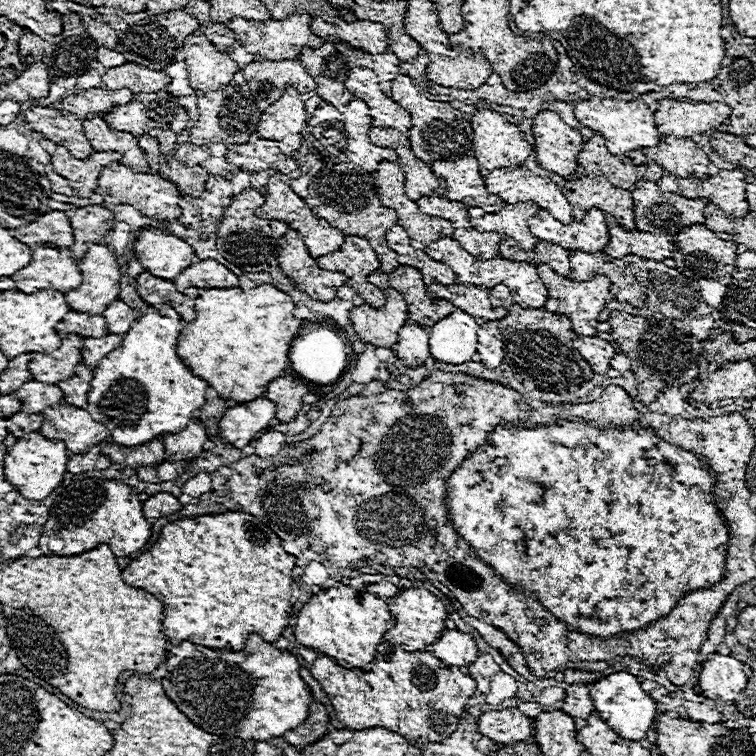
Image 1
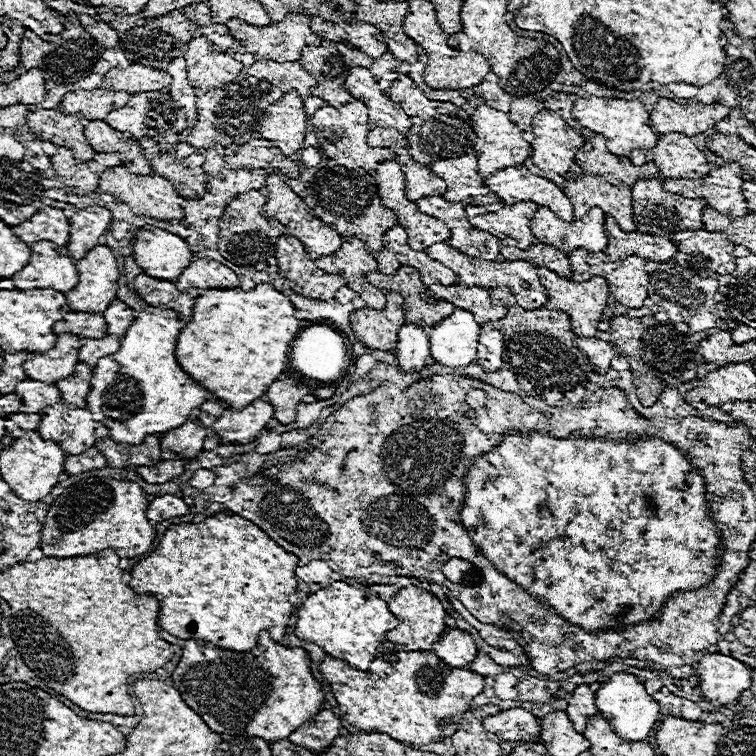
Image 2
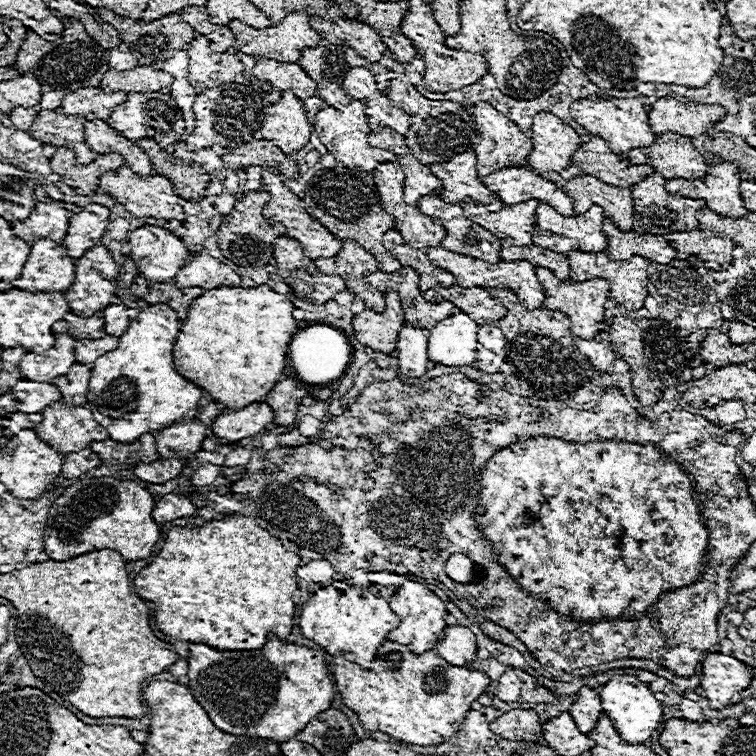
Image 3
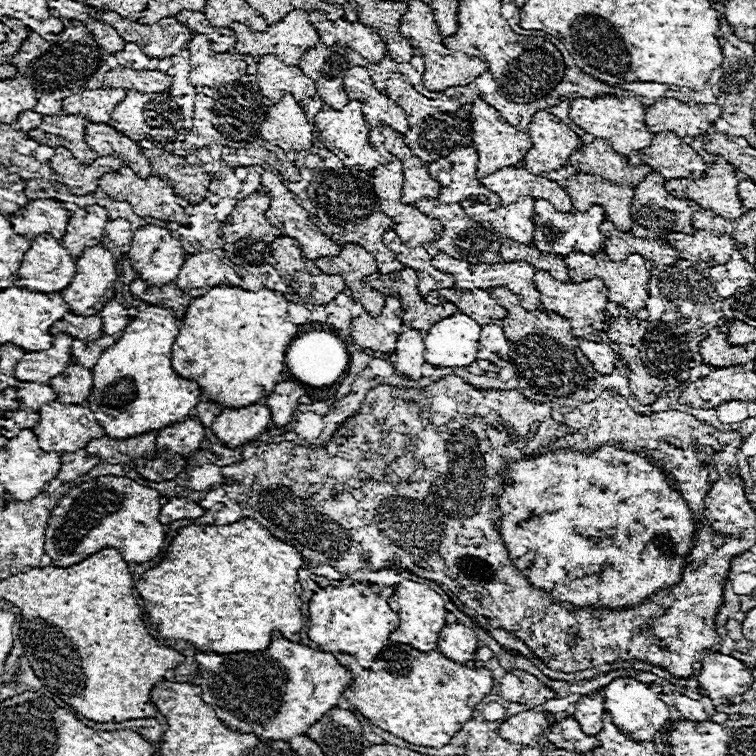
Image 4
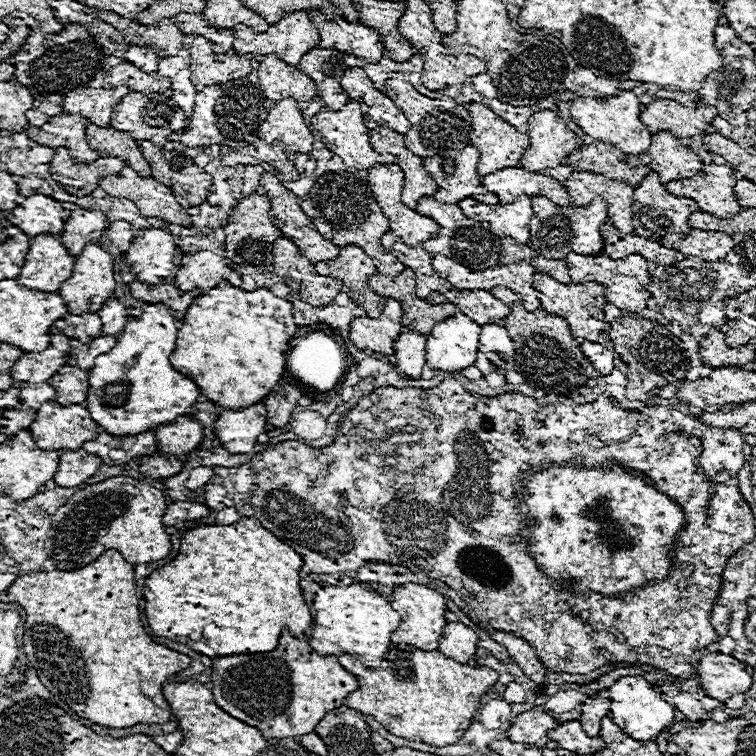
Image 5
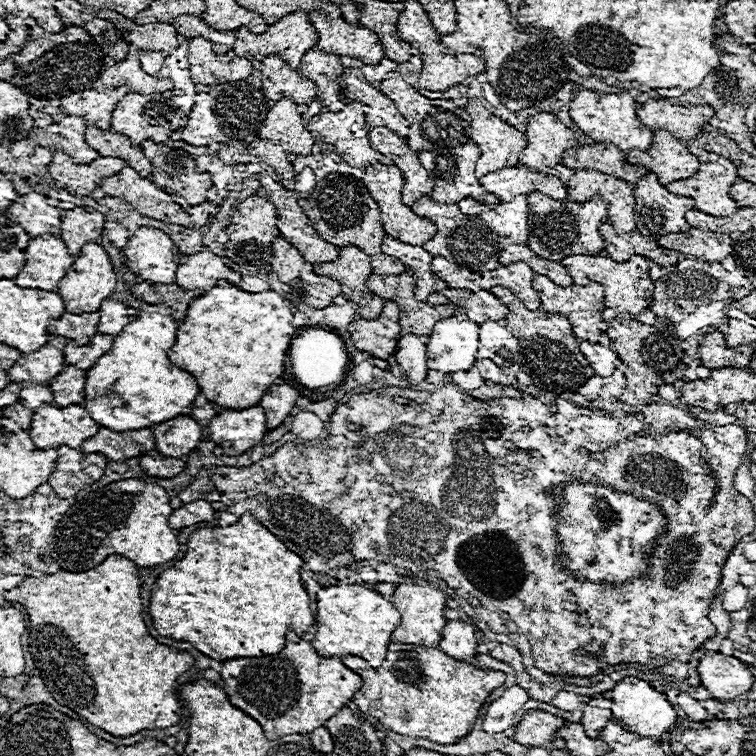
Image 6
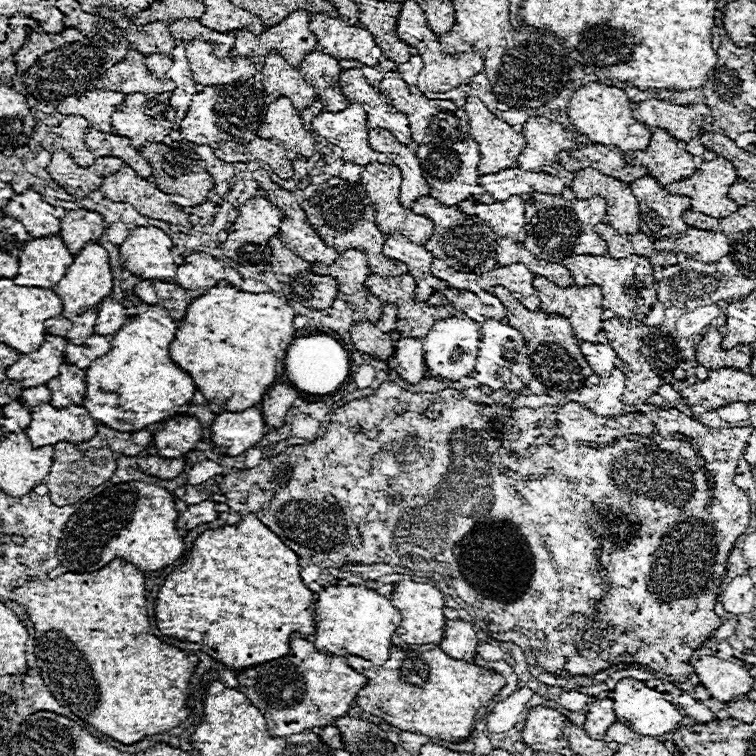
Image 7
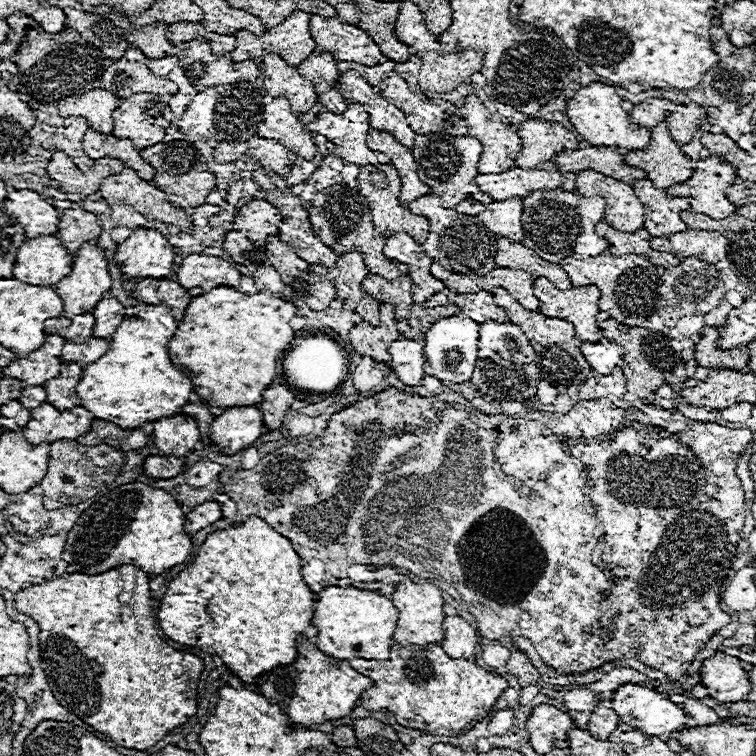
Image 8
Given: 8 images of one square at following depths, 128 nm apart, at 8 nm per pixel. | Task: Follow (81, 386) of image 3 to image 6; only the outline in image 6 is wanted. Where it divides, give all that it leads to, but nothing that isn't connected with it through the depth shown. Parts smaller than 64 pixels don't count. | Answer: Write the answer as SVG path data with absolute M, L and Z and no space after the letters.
M62 368L54 380L50 380L50 390L54 394L54 402L58 406L70 406L70 404L82 404L84 402L84 382L86 372L78 372L78 368Z

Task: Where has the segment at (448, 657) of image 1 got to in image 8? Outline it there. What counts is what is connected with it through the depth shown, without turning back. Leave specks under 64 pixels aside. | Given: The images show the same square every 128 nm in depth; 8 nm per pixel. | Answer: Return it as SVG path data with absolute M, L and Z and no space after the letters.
M446 616L446 640L442 640L442 648L452 658L474 660L478 650L478 634L468 620L460 616Z

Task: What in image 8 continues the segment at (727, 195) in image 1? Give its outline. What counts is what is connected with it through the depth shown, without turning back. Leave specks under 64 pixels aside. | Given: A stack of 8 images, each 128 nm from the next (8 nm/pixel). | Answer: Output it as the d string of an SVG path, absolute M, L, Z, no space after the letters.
M710 156L704 160L693 161L692 176L682 182L666 188L670 196L688 198L692 204L692 212L706 214L714 220L722 220L730 216L736 206L726 198L726 188L734 184L736 174L728 162L720 162L722 158Z

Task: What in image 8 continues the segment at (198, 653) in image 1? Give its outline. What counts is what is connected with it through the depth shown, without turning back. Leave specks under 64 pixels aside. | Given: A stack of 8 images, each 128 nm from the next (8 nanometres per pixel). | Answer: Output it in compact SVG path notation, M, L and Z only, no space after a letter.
M300 636L296 644L296 662L276 668L260 680L258 688L262 690L262 696L272 704L278 704L290 716L290 720L302 728L348 716L356 708L360 694L374 682L368 676L356 672L348 660L334 660L332 656L326 656L304 636Z

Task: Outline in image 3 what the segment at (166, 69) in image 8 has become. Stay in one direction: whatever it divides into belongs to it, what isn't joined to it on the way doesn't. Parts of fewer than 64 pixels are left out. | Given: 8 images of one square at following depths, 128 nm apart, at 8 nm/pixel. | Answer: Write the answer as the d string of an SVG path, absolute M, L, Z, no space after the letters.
M120 44L118 48L110 50L110 68L114 70L130 70L134 66L138 66L138 60L130 54L128 46L126 44Z

